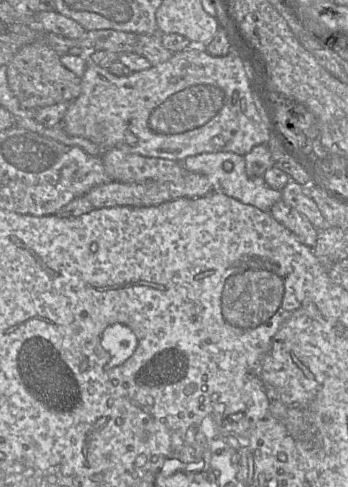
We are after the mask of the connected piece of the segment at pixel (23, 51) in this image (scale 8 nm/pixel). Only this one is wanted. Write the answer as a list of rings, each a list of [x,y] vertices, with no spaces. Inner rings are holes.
[[[42,40],[17,49],[7,64],[8,85],[21,107],[28,111],[54,105],[60,102],[72,102],[81,93],[82,80],[66,69],[59,55]]]

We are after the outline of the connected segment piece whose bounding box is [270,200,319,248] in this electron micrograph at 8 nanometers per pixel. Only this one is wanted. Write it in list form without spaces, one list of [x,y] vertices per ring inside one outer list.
[[[283,200],[276,202],[272,206],[270,213],[279,223],[290,230],[301,243],[314,248],[319,230],[304,215]]]

